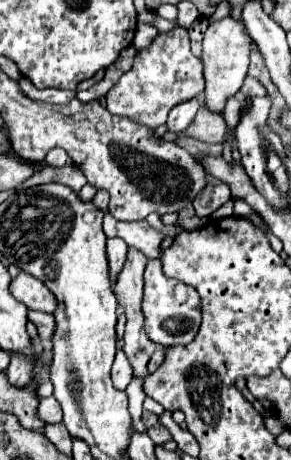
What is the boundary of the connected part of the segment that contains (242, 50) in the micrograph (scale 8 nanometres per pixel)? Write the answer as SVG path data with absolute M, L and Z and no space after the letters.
M226 17L222 21L210 23L202 41L202 63L204 63L204 81L206 81L202 99L204 107L210 113L222 115L226 101L240 91L248 71L250 51L252 51L252 39L240 21L232 21L232 17Z

